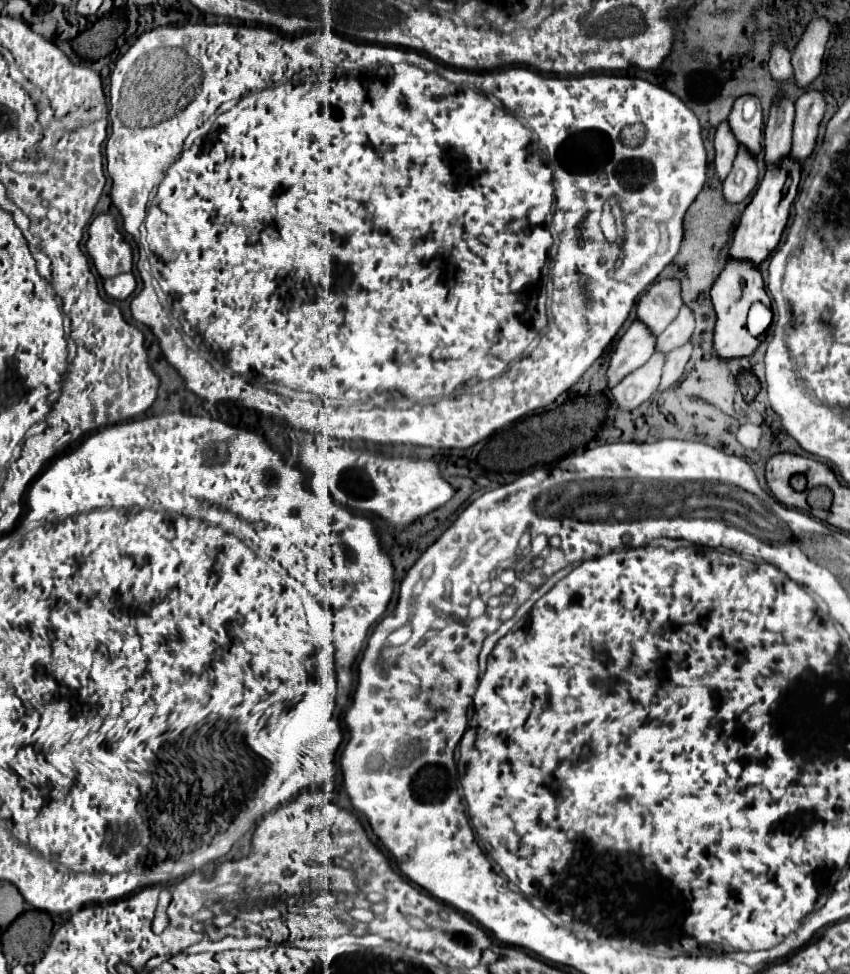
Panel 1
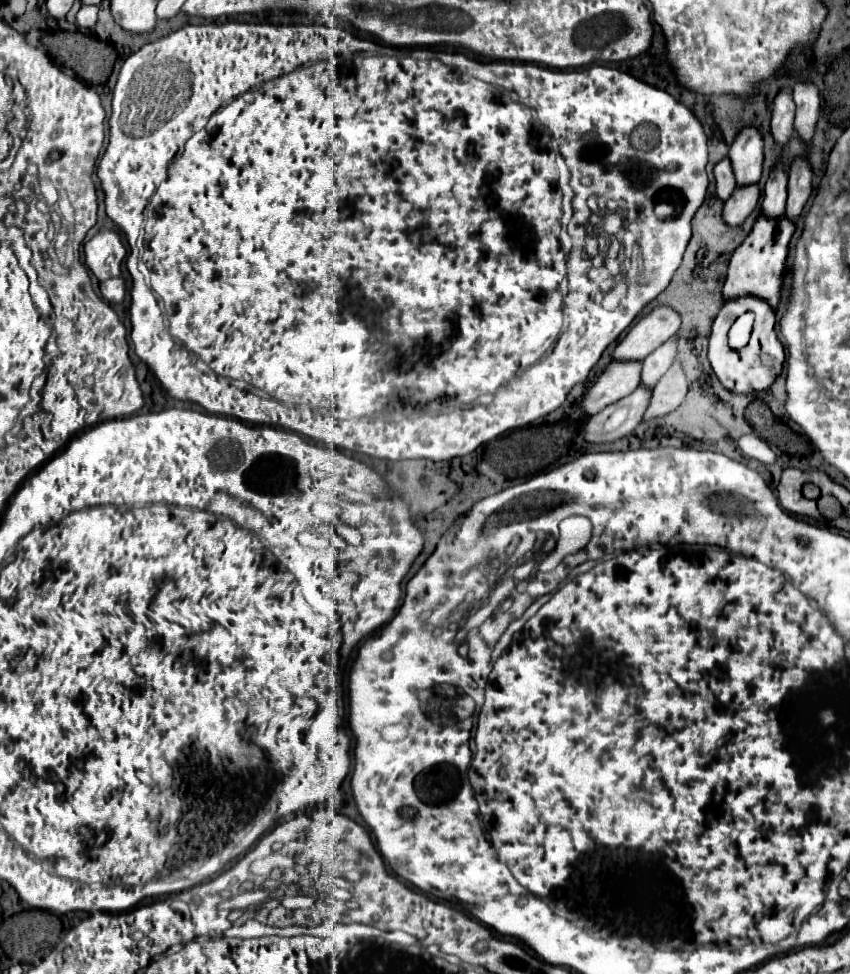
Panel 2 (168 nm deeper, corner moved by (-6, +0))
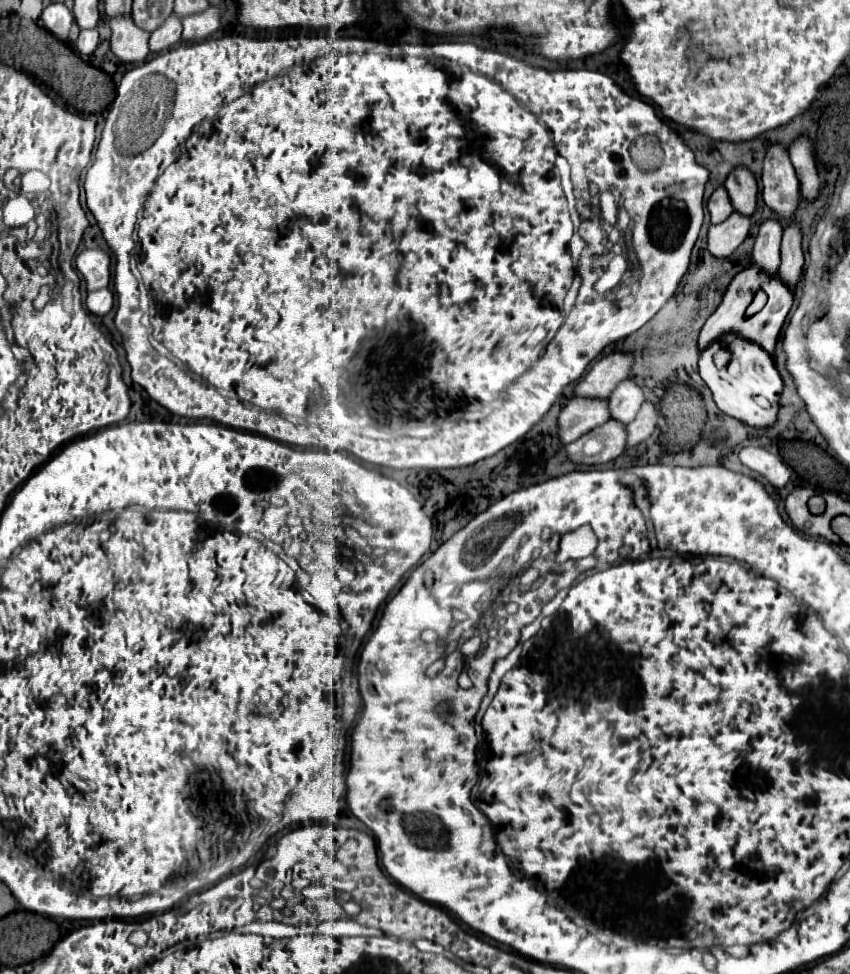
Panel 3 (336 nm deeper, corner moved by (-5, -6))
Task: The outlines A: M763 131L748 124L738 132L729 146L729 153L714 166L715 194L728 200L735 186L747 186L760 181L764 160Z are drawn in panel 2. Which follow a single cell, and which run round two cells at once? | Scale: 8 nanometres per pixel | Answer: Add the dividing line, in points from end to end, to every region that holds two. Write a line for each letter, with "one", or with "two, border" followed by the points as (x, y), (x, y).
A: two, border (728, 155), (732, 170), (737, 184)

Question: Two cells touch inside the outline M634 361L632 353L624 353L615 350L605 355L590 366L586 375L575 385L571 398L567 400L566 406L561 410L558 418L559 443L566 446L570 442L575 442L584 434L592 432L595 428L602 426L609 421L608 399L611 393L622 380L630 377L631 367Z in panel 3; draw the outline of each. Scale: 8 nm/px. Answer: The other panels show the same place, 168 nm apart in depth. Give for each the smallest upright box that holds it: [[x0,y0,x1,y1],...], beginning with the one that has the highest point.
[[572,350,632,400],[557,396,609,443]]

